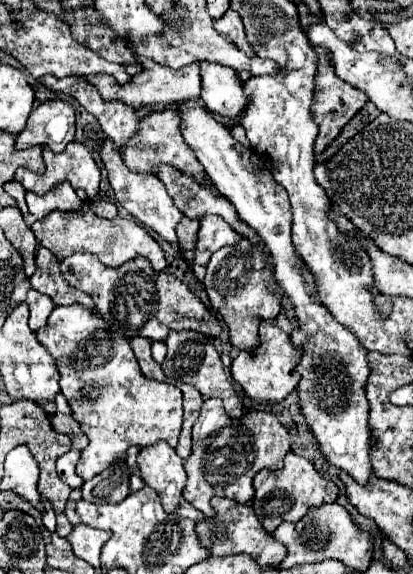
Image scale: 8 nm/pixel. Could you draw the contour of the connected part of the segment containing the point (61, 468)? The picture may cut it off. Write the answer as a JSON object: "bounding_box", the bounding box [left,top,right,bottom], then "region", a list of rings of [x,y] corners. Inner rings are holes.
{"bounding_box":[57,448,83,488],"region":[[[73,448],[67,452],[67,454],[63,454],[59,460],[57,460],[57,474],[59,474],[59,478],[65,482],[65,484],[69,484],[71,488],[81,488],[83,486],[83,480],[77,476],[77,472],[75,472],[75,464],[79,462],[79,456],[81,456],[81,452],[75,452]]]}

